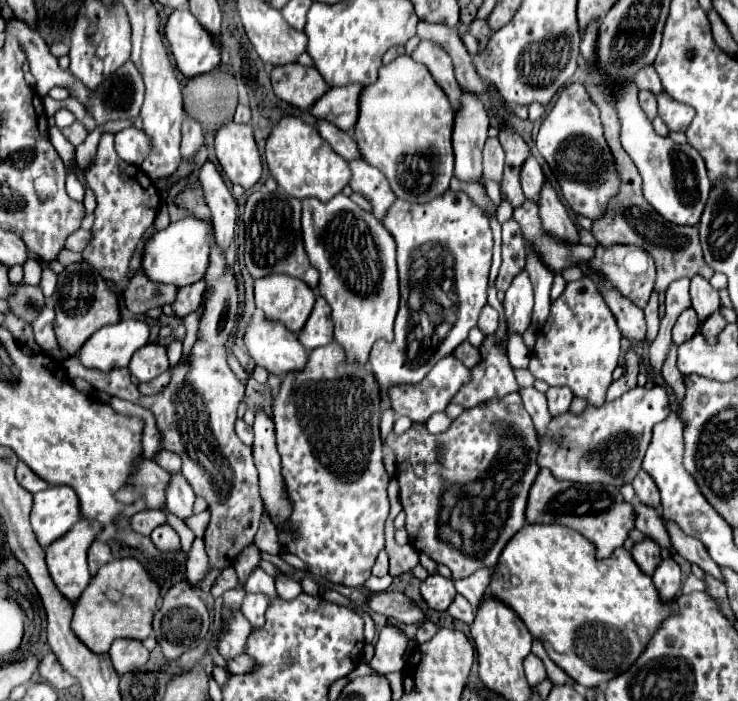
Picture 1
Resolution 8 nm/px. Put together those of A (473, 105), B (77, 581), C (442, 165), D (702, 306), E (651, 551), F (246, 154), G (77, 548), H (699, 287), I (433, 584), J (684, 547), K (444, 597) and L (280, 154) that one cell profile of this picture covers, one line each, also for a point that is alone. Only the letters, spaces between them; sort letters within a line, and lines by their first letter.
A
B G
C
D H
E
F
I K
J
L

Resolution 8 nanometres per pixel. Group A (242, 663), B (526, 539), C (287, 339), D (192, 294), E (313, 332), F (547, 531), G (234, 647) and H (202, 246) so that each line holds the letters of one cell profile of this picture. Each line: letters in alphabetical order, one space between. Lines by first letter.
A
B F
C
D
E
G
H

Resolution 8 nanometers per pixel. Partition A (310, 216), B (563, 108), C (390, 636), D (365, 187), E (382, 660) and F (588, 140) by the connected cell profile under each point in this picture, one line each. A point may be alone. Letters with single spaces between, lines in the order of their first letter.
A
B F
C E
D

